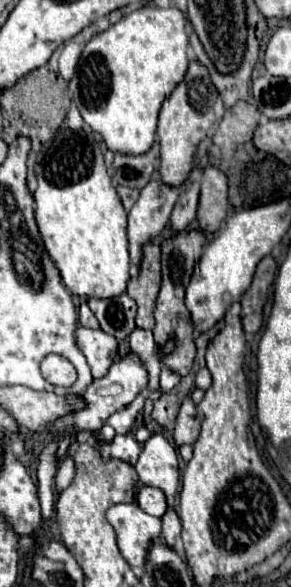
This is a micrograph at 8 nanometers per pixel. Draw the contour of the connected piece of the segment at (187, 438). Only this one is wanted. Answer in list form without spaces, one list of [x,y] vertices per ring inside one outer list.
[[[187,397],[181,405],[181,411],[177,415],[177,421],[175,421],[175,431],[173,431],[173,439],[175,443],[181,447],[181,445],[193,445],[199,437],[199,431],[201,431],[201,421],[197,417],[197,409],[195,409],[195,403]]]

